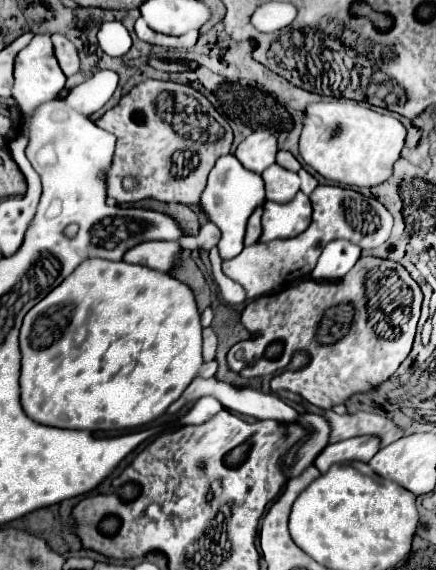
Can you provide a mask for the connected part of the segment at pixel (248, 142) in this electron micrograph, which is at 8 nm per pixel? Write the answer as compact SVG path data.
M260 129L242 141L234 155L248 171L262 173L266 167L274 163L276 151L276 137L268 129Z

